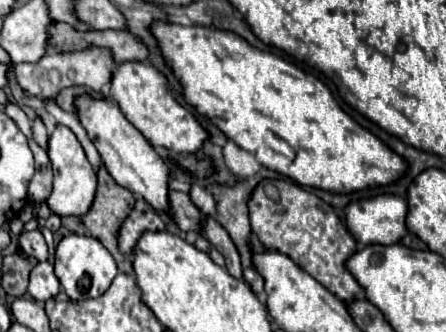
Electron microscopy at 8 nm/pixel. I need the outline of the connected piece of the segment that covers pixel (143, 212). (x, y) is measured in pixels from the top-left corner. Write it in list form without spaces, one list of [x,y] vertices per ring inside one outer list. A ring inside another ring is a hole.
[[[137,199],[133,211],[129,213],[119,231],[121,253],[133,255],[133,249],[145,231],[163,231],[163,229],[165,221],[161,219],[161,215],[145,199]]]

